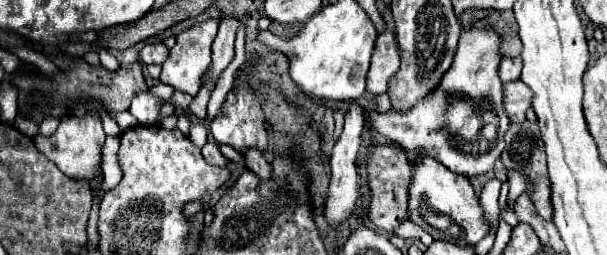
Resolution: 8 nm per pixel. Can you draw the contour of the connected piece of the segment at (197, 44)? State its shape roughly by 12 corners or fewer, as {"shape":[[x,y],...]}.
{"shape":[[218,18],[176,36],[160,82],[196,96]]}

